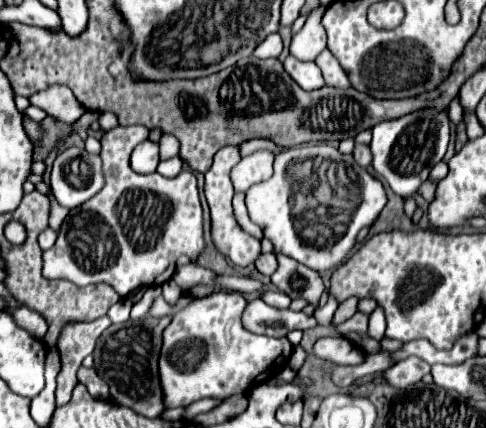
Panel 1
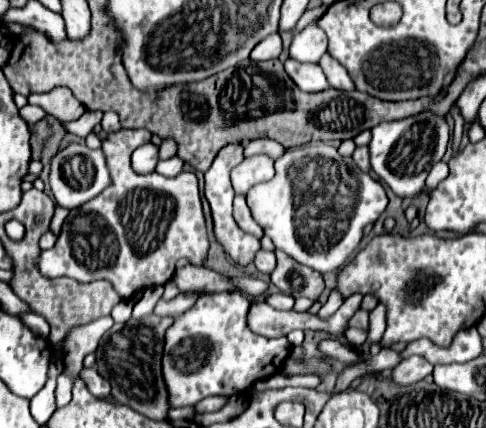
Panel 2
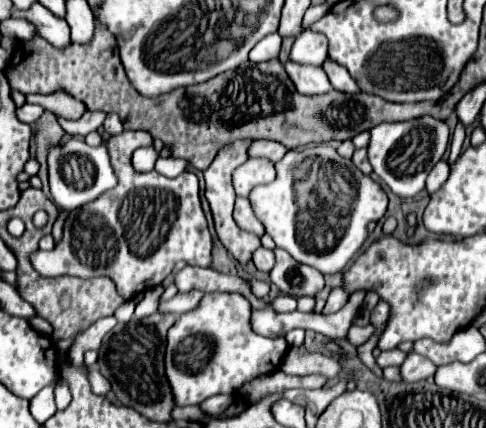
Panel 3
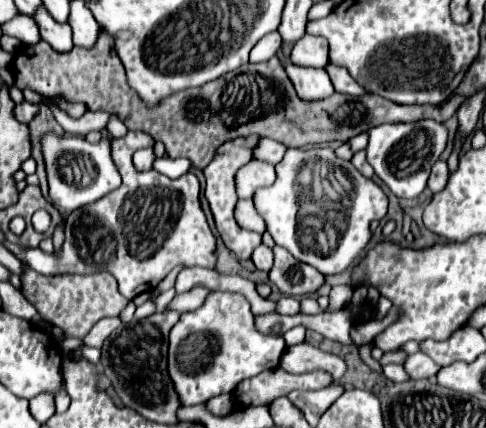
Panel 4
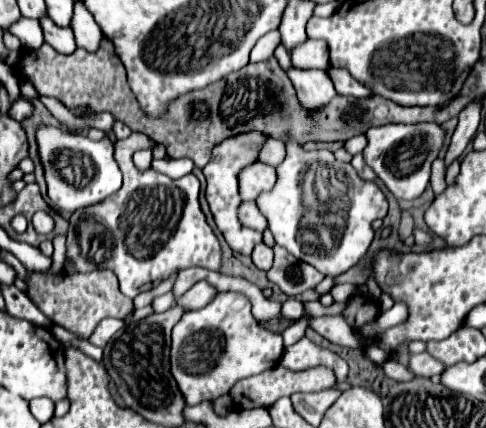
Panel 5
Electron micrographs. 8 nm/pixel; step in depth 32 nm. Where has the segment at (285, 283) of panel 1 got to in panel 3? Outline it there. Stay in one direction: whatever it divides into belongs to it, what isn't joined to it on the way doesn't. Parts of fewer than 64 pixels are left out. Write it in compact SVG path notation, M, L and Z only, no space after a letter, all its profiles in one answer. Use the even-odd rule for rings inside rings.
M274 248L276 266L270 272L270 280L280 288L280 292L290 294L294 298L300 296L316 296L324 288L324 276L300 262L296 262L288 252Z

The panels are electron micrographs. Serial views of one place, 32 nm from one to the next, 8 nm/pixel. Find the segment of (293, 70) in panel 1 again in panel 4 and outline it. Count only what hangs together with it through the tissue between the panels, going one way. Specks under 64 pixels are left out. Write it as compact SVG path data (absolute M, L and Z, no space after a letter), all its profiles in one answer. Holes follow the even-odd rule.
M290 62L290 64L286 64L286 72L288 72L288 78L292 80L296 92L304 100L320 100L320 98L330 96L330 92L334 90L324 68L302 68L302 66L296 66Z

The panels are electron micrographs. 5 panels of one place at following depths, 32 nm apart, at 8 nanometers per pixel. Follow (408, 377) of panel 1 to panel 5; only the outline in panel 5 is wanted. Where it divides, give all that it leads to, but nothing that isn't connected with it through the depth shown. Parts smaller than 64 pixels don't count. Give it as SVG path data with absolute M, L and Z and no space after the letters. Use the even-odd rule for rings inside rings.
M422 352L422 354L410 356L408 368L416 378L432 378L432 376L438 376L446 366L440 364L438 360L432 360L432 356L428 356L426 352Z

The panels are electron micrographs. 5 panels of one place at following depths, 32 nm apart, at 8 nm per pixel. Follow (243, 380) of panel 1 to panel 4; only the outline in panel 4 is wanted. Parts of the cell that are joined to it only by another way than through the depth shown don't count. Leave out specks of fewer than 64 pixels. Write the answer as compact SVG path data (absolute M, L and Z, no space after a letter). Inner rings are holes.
M212 292L198 310L186 312L170 330L168 374L182 406L204 404L218 394L232 394L236 386L264 370L276 370L286 350L282 336L264 336L254 328L254 316L244 296Z

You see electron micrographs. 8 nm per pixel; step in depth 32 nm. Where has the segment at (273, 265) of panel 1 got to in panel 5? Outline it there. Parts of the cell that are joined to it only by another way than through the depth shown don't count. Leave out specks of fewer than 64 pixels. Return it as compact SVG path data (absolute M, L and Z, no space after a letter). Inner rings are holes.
M264 242L258 244L252 252L252 262L260 270L270 270L272 268L272 248L268 248Z

